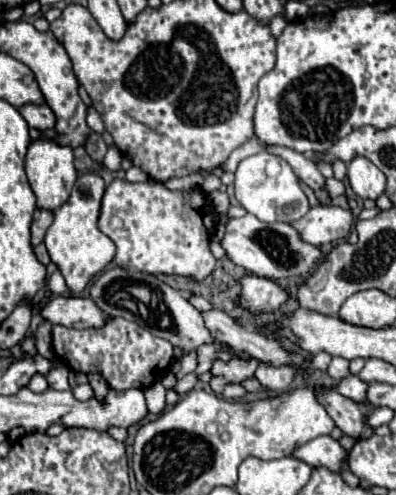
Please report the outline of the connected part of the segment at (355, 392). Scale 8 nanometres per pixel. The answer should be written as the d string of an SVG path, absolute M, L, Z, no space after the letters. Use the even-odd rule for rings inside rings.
M348 374L338 386L334 386L342 396L348 396L354 402L364 402L366 404L366 388L368 384L364 384L362 380L358 380L358 376Z

